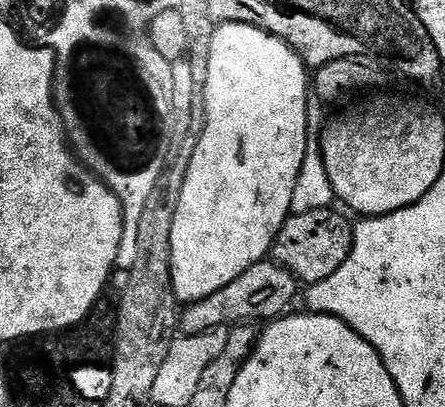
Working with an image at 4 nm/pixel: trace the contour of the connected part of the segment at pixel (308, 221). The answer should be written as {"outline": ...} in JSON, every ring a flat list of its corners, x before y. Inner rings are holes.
{"outline":[[322,209,321,211,292,215,283,224,283,230,280,231,279,238,275,241,273,246,274,260,285,266,304,286,310,287,322,281,327,281,329,275,336,273,351,255,351,248,355,242,355,231,352,222,347,222,341,214,335,212,331,209]]}

